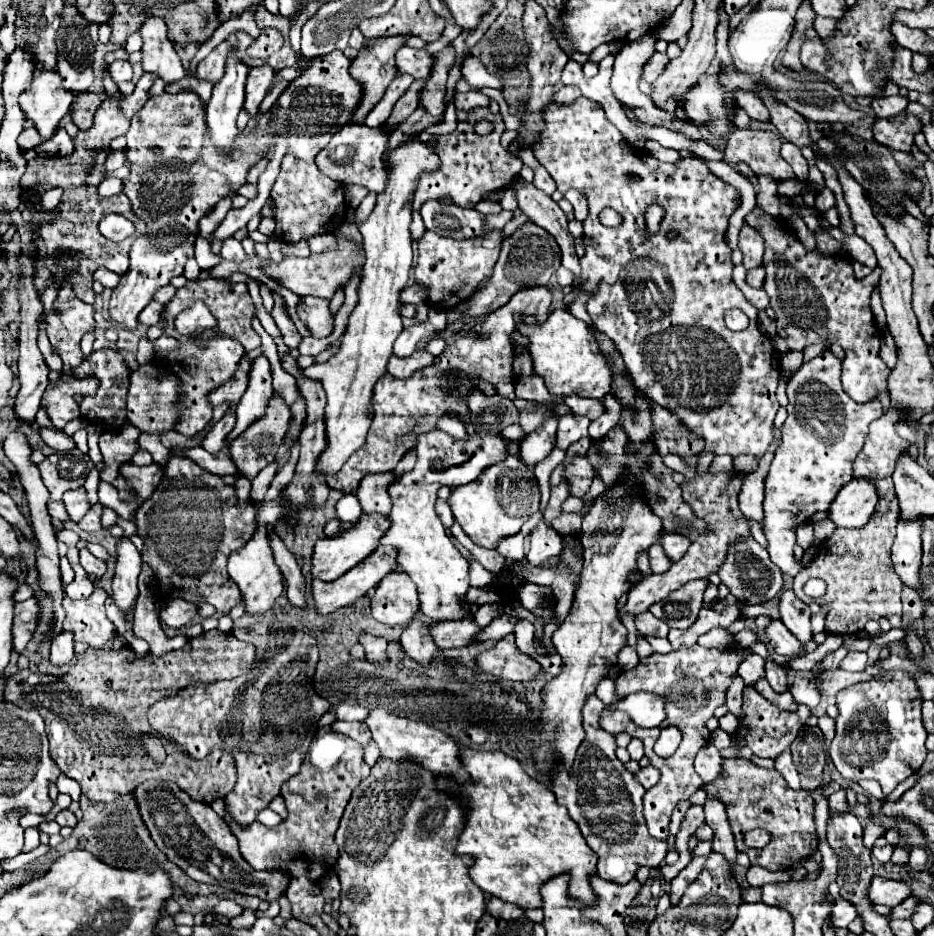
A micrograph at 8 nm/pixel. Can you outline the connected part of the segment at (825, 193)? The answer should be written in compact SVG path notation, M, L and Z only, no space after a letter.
M821 188L819 192L817 192L817 198L815 198L815 210L817 212L821 212L821 214L825 214L829 208L833 208L835 206L835 196L833 196L833 192L829 190L829 188Z

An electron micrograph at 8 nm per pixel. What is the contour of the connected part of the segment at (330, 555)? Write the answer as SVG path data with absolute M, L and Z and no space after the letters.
M361 514L361 518L347 530L341 530L335 538L323 538L315 544L315 554L313 554L313 576L321 580L335 580L341 574L345 574L349 568L357 566L361 560L365 560L377 546L381 536L389 530L391 518L383 514Z

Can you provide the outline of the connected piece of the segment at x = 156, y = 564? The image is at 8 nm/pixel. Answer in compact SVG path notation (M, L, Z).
M213 476L213 488L207 486L159 486L155 494L143 502L137 512L139 536L143 536L145 552L143 560L155 570L155 578L161 592L175 592L189 602L201 604L209 602L217 612L229 614L229 610L239 604L241 590L227 574L227 558L235 548L241 548L255 532L255 506L253 502L239 502L235 488L225 484L219 476Z

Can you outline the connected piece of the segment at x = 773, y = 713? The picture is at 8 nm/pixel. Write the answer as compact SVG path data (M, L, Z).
M749 686L745 688L745 694L743 694L743 712L745 712L743 726L731 736L731 740L735 742L737 738L745 738L745 744L759 758L777 758L785 748L791 746L803 722L811 716L811 710L803 704L795 712L783 712L777 706L773 706L769 700L765 700L755 688L749 688Z

